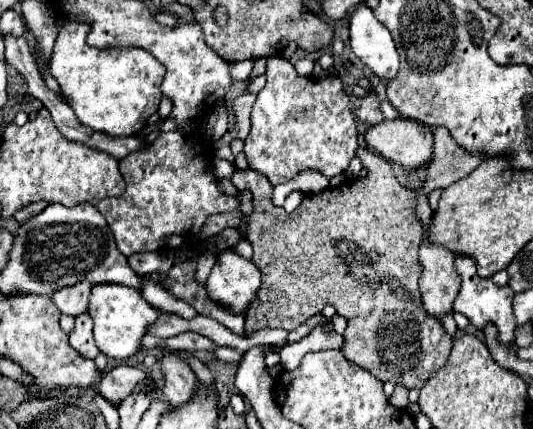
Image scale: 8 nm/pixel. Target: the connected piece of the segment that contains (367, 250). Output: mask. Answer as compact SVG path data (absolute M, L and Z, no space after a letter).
M436 128L434 162L426 172L424 184L418 190L406 190L398 184L392 168L380 154L359 146L356 156L368 170L366 178L350 180L338 188L326 188L318 194L304 196L300 206L292 214L286 214L284 208L276 208L272 204L272 188L260 172L234 168L234 186L252 190L254 212L248 218L248 242L254 248L252 262L262 272L262 288L258 290L256 302L246 312L246 334L252 334L260 328L278 326L286 332L292 332L310 316L320 314L326 304L330 304L340 316L348 320L348 326L344 330L344 344L340 348L346 360L366 368L380 382L394 382L406 386L408 390L420 390L430 380L432 372L436 372L436 368L442 368L448 362L452 338L446 334L446 330L436 318L430 320L430 316L422 310L422 300L418 292L418 278L422 274L418 262L422 224L420 220L416 220L416 212L412 212L412 200L416 200L416 196L420 194L428 196L430 190L446 188L458 182L460 178L468 176L482 162L482 158L476 154L468 154L466 150L456 146L446 128Z

